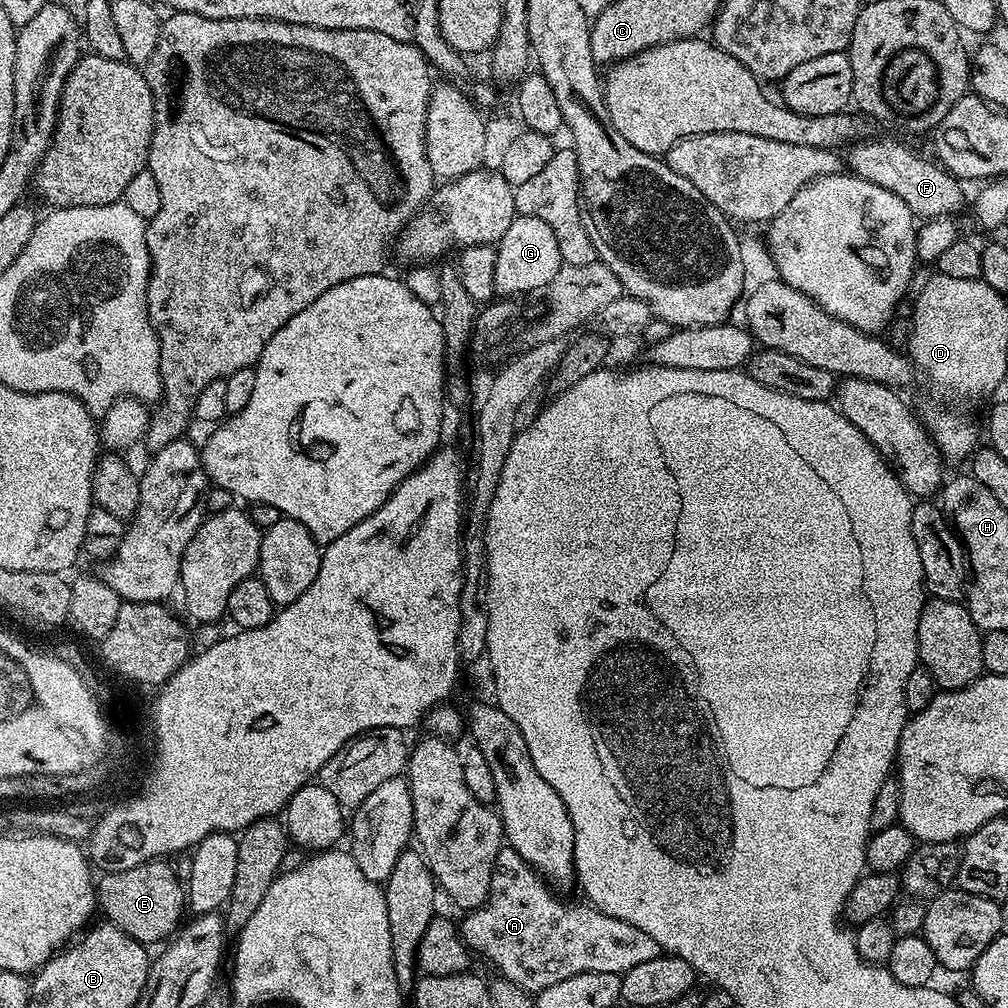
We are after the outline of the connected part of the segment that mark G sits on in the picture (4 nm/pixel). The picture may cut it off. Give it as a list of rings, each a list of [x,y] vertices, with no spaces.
[[[517,215],[514,222],[510,222],[510,230],[502,234],[502,238],[495,245],[496,266],[494,268],[494,286],[497,293],[504,298],[524,296],[527,292],[547,289],[552,283],[554,274],[562,267],[558,238],[554,238],[554,230],[542,222],[542,218]]]

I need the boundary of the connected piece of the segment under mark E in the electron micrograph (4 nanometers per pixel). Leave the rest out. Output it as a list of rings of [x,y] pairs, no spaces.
[[[158,858],[148,860],[130,870],[103,873],[96,882],[97,905],[101,913],[104,912],[107,915],[105,916],[107,921],[145,946],[171,937],[179,929],[183,921],[182,914],[186,912],[185,885],[181,879],[178,880],[167,864],[167,861]]]

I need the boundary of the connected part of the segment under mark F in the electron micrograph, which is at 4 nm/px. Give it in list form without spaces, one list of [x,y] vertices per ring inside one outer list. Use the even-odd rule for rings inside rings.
[[[864,140],[853,143],[846,152],[846,164],[848,164],[853,173],[861,176],[866,182],[874,182],[878,186],[882,186],[882,190],[890,190],[890,194],[898,194],[898,198],[902,198],[902,202],[906,202],[906,206],[910,206],[913,216],[921,221],[930,221],[942,219],[944,217],[955,217],[955,212],[964,204],[964,188],[957,177],[944,169],[944,165],[933,160],[926,160],[919,156],[912,149],[907,148],[904,144],[898,144],[894,140]]]

